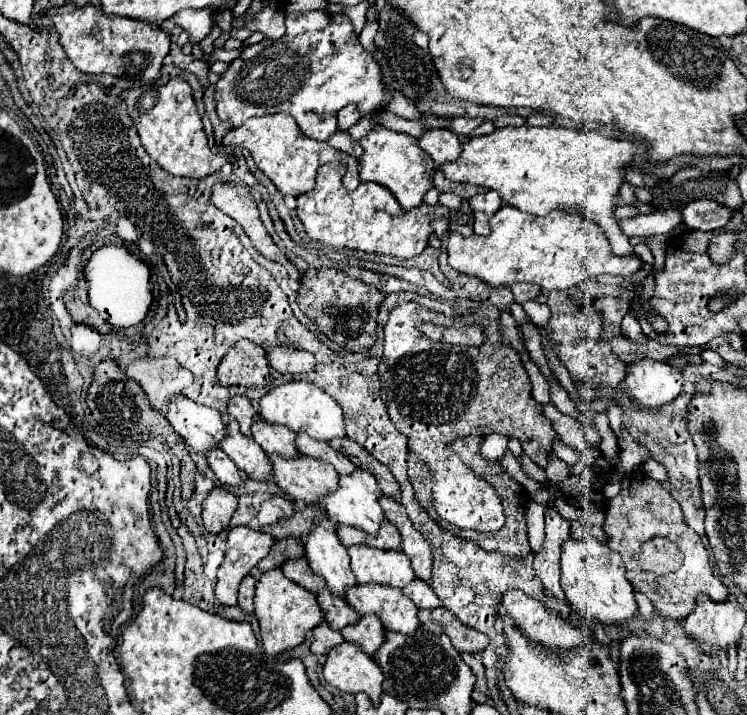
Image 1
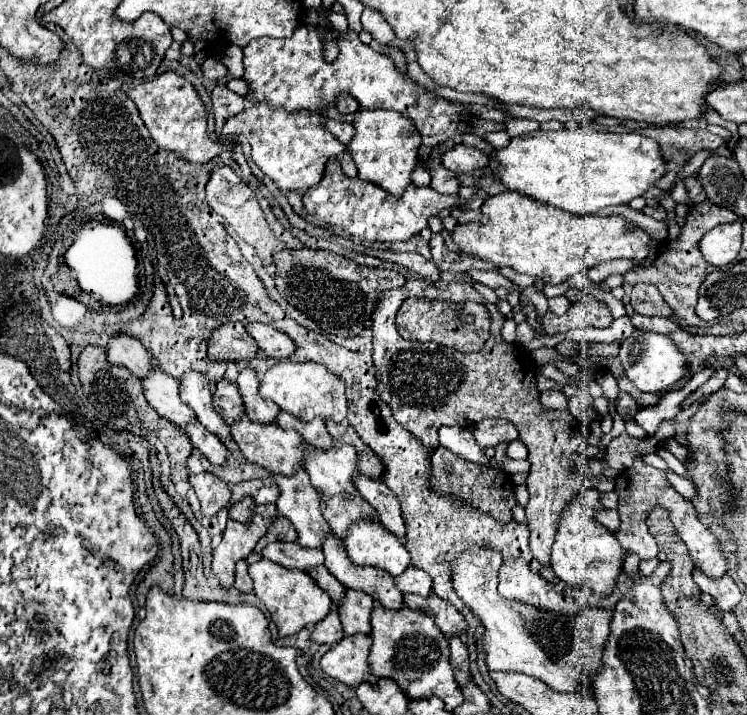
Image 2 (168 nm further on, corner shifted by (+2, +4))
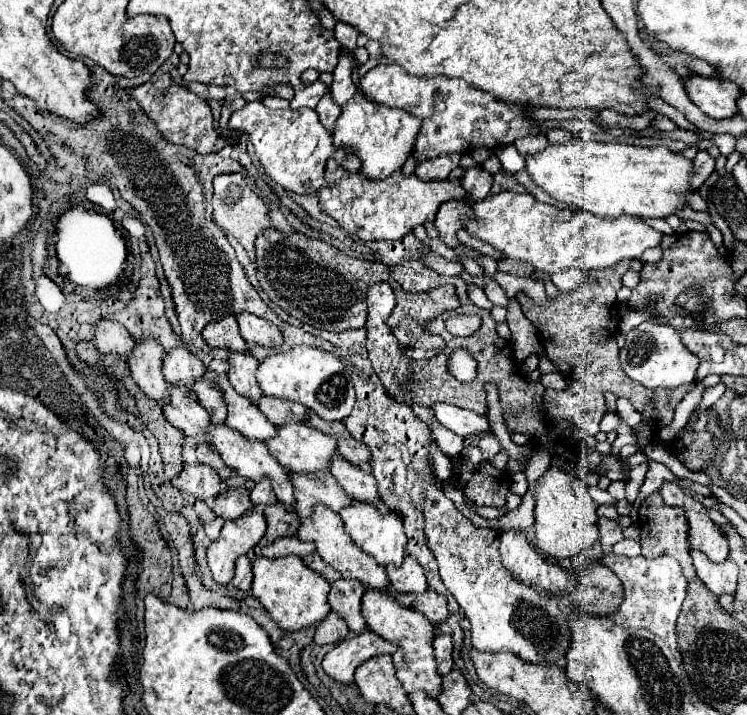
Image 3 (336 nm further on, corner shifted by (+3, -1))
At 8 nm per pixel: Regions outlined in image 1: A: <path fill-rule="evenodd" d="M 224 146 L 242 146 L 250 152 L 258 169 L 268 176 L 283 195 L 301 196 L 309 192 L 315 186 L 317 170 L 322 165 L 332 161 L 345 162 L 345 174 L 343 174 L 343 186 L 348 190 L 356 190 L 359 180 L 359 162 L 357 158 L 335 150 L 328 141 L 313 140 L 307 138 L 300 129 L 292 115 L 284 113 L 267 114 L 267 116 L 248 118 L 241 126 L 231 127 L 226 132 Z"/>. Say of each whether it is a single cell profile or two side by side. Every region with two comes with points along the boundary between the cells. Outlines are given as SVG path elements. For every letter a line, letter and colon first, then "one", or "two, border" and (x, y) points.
A: one

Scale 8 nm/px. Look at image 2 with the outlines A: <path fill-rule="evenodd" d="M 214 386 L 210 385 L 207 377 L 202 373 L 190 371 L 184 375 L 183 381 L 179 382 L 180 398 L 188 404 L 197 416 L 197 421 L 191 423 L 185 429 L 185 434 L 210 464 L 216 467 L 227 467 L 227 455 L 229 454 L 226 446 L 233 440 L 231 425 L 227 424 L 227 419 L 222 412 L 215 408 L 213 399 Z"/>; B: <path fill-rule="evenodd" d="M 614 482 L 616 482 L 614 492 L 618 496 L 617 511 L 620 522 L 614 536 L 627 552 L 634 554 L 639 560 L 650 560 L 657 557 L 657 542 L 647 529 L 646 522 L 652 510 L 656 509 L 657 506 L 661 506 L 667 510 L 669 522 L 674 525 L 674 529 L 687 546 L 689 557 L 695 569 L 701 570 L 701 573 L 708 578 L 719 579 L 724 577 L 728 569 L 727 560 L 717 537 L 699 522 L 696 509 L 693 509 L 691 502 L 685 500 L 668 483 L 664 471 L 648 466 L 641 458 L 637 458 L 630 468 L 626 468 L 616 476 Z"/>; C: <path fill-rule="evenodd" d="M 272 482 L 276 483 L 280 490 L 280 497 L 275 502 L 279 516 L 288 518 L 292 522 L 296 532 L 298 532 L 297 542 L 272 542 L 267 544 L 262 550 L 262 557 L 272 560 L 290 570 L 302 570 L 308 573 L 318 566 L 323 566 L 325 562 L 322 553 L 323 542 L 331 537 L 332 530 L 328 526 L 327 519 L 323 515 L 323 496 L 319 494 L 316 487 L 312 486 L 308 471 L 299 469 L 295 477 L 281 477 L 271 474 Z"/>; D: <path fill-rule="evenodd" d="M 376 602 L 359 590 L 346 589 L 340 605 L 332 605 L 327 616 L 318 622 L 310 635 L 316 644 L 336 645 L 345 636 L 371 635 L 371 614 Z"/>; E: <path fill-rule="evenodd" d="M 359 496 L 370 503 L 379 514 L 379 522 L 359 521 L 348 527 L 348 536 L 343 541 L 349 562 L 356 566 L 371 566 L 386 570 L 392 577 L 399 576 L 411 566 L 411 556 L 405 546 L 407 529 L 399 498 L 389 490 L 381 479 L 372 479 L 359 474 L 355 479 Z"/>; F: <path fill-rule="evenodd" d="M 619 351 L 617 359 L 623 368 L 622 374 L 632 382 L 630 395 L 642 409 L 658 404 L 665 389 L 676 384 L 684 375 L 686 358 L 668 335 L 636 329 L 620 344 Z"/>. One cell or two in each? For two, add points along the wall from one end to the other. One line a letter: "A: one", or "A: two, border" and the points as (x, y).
A: two, border (197, 421), (209, 429), (225, 446)
B: one
C: two, border (297, 540), (305, 548), (321, 549)
D: two, border (337, 607), (339, 621), (345, 635)
E: two, border (379, 520), (386, 529), (403, 542)
F: two, border (632, 383), (642, 392), (663, 392)

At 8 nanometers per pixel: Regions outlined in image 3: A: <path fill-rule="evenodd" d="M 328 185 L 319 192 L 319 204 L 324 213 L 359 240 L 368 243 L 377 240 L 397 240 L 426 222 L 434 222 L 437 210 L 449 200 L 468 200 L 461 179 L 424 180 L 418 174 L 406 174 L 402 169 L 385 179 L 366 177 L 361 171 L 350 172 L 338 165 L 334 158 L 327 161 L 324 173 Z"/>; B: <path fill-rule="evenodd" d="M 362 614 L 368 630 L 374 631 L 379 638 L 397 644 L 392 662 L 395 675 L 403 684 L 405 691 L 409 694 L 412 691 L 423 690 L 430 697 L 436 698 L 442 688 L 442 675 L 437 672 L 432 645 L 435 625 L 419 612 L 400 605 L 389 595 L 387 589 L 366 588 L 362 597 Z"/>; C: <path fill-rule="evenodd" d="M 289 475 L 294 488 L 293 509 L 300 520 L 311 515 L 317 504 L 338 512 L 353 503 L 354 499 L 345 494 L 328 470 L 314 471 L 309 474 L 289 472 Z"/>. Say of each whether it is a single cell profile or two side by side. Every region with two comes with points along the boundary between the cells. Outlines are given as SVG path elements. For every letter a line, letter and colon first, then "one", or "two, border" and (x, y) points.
A: one
B: one
C: one

